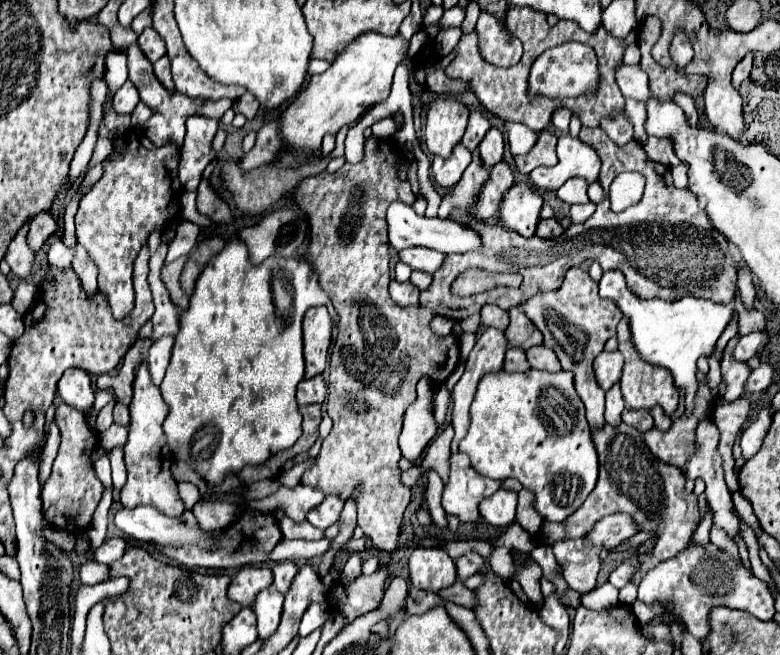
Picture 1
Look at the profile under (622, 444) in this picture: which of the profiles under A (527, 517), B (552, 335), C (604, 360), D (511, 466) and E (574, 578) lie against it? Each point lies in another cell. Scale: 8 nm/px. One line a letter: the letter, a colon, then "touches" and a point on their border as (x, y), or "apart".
A: touches (539, 529)
B: touches (599, 429)
C: apart
D: touches (593, 487)
E: touches (599, 520)

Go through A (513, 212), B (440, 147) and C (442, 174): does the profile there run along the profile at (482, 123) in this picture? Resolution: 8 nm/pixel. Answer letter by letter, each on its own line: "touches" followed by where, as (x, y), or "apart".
A: apart
B: touches (465, 127)
C: touches (466, 147)

